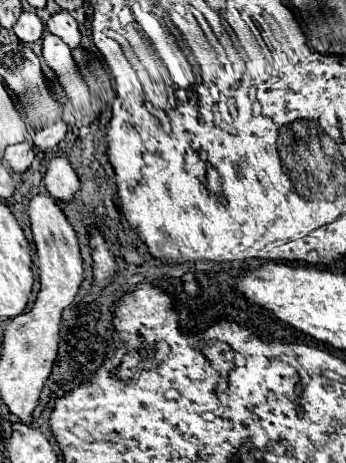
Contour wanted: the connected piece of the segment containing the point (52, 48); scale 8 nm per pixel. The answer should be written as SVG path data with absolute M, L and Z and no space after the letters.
M47 32L43 36L43 58L47 66L57 74L59 84L71 100L71 104L85 108L91 102L91 94L81 78L76 63L73 62L69 46L61 38Z

